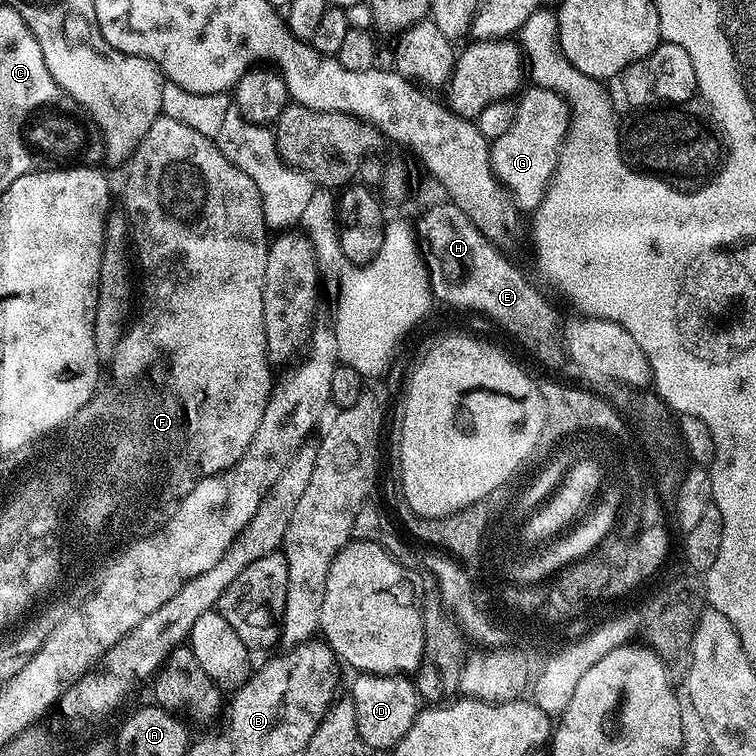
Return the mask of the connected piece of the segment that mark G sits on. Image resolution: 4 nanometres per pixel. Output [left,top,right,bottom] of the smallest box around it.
[490,86,570,210]

